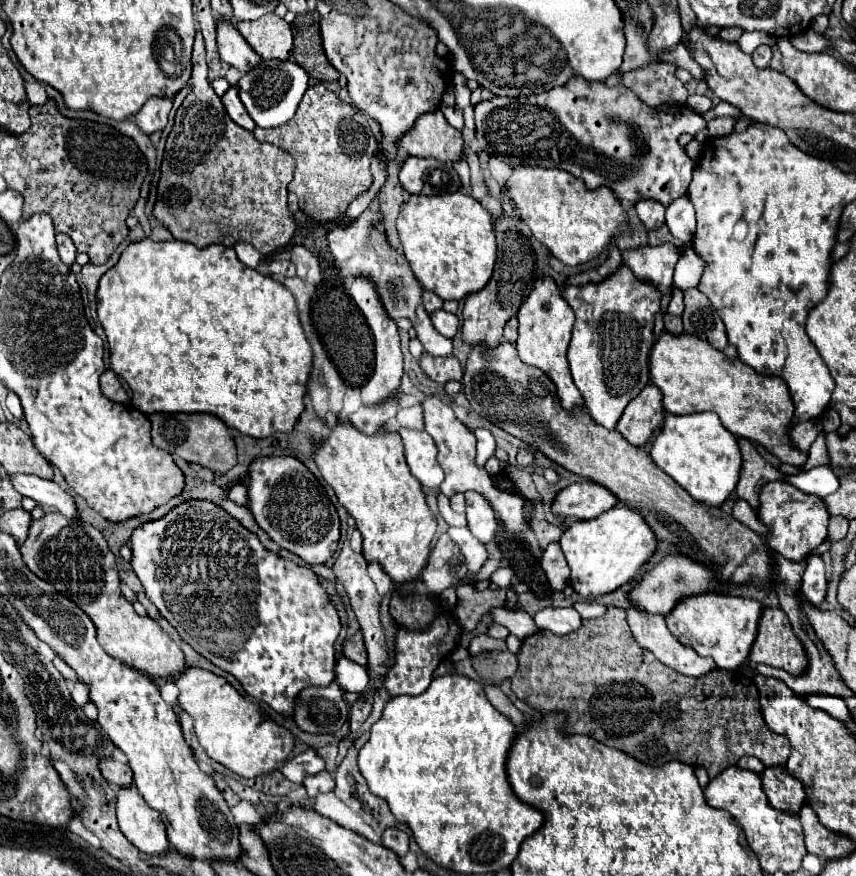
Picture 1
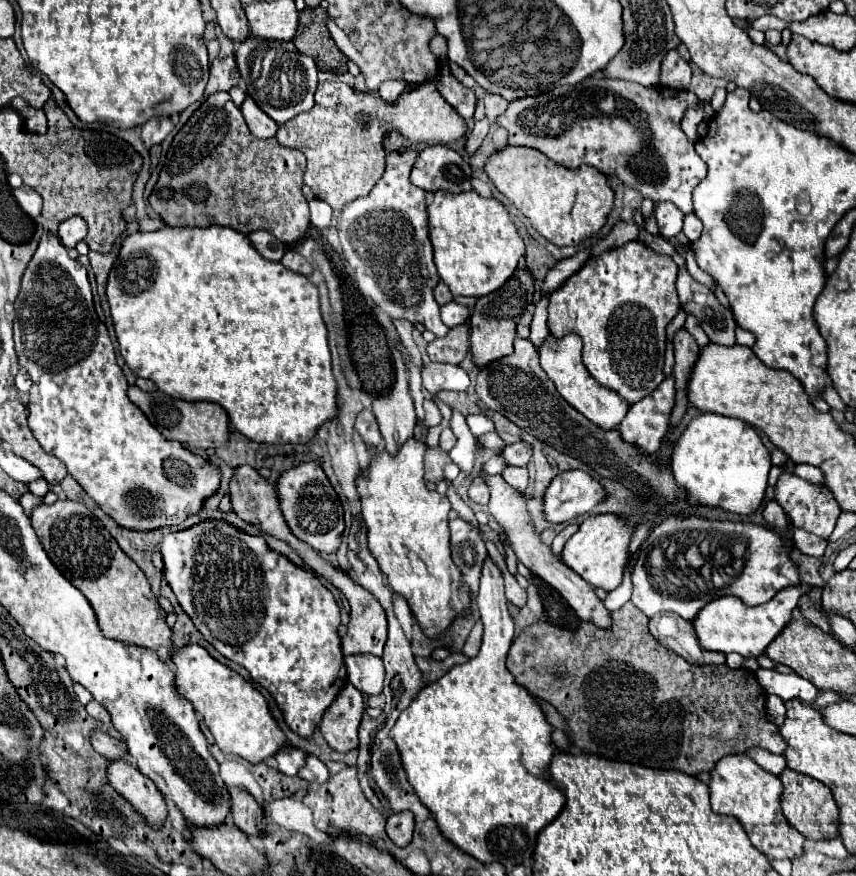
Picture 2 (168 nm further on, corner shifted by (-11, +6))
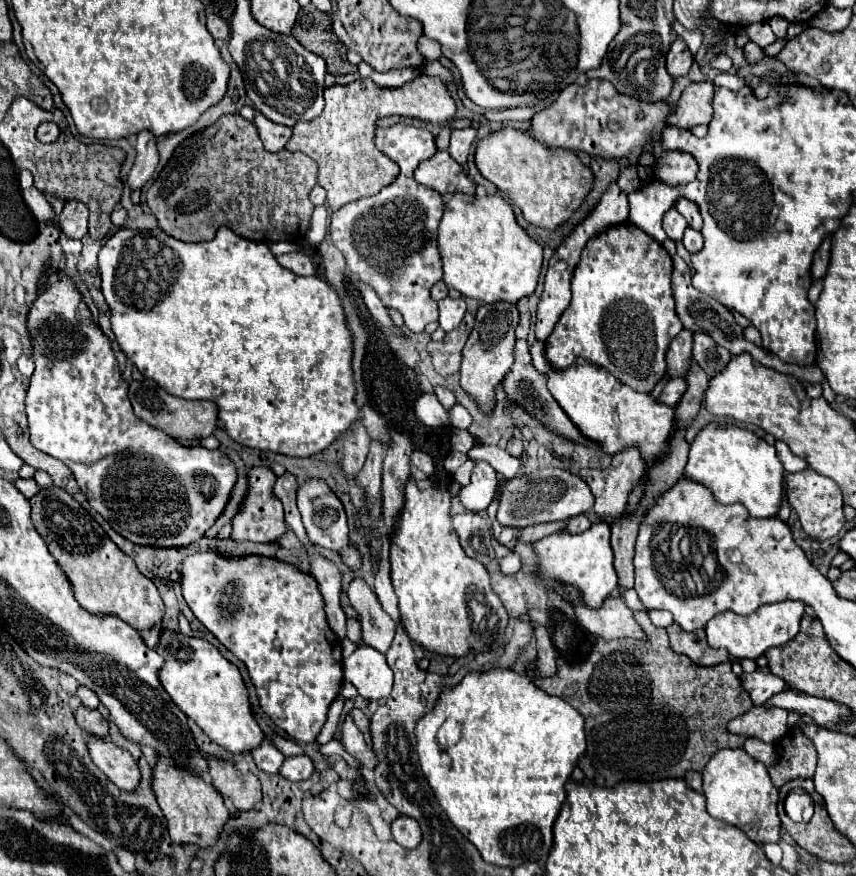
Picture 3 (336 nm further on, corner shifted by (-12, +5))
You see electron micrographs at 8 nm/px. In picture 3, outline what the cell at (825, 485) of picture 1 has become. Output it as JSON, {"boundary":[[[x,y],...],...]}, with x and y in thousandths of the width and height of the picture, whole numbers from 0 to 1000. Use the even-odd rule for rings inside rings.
{"boundary":[[[908,502],[908,505],[905,505],[905,511],[908,511],[908,521],[910,521],[917,539],[938,539],[938,537],[945,534],[945,530],[943,530],[938,523],[929,521],[917,505],[910,505],[910,502]]]}

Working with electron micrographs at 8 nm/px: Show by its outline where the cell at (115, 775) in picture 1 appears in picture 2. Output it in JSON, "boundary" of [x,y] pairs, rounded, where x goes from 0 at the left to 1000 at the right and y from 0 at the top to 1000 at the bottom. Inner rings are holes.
{"boundary":[[[119,832],[107,834],[105,848],[107,848],[107,853],[110,853],[117,862],[121,862],[126,869],[129,869],[129,866],[143,866],[145,860],[147,860],[147,850],[145,850],[143,846],[129,841],[129,839],[121,837]]]}

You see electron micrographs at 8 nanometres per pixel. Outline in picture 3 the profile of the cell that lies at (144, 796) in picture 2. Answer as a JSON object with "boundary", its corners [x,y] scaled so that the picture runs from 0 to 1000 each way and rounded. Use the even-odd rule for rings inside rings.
{"boundary":[[[104,842],[104,858],[116,879],[146,904],[158,904],[165,893],[165,881],[148,856],[141,856],[130,845]]]}

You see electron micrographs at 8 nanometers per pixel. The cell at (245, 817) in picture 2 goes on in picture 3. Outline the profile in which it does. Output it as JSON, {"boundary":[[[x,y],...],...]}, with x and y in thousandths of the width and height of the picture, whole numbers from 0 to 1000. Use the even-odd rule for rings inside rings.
{"boundary":[[[244,870],[244,884],[249,897],[258,909],[265,909],[275,925],[293,925],[305,913],[305,900],[298,884],[291,881],[291,888],[284,886],[272,870]]]}

